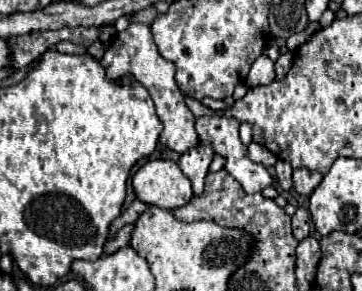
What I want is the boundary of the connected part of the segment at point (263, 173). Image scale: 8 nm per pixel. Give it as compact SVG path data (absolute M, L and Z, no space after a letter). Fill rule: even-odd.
M217 114L195 118L195 130L197 130L199 142L203 146L211 146L215 150L215 154L225 158L225 170L243 186L243 190L247 194L261 192L265 186L269 186L273 182L273 178L269 176L269 172L267 172L267 168L263 164L251 162L247 146L239 138L239 122L235 118L225 118L225 116L217 116Z

